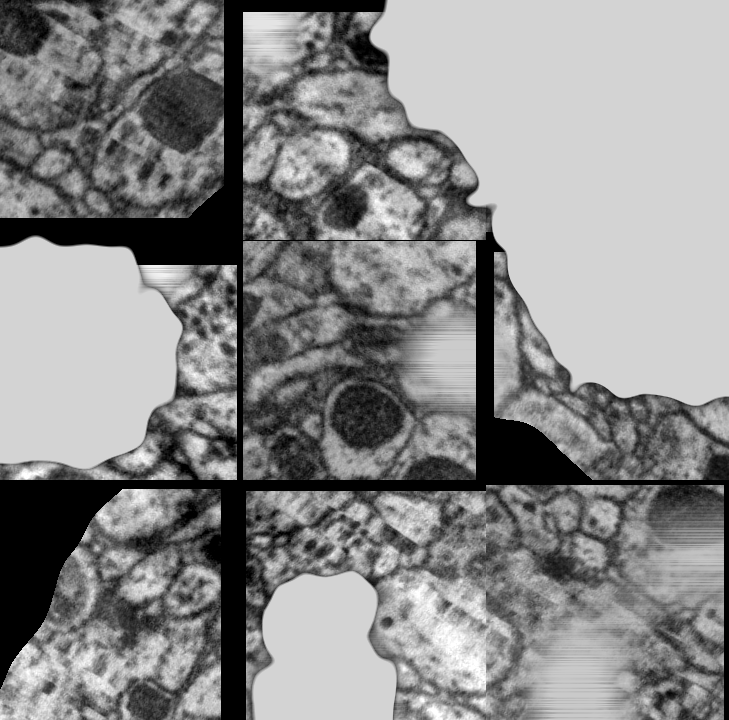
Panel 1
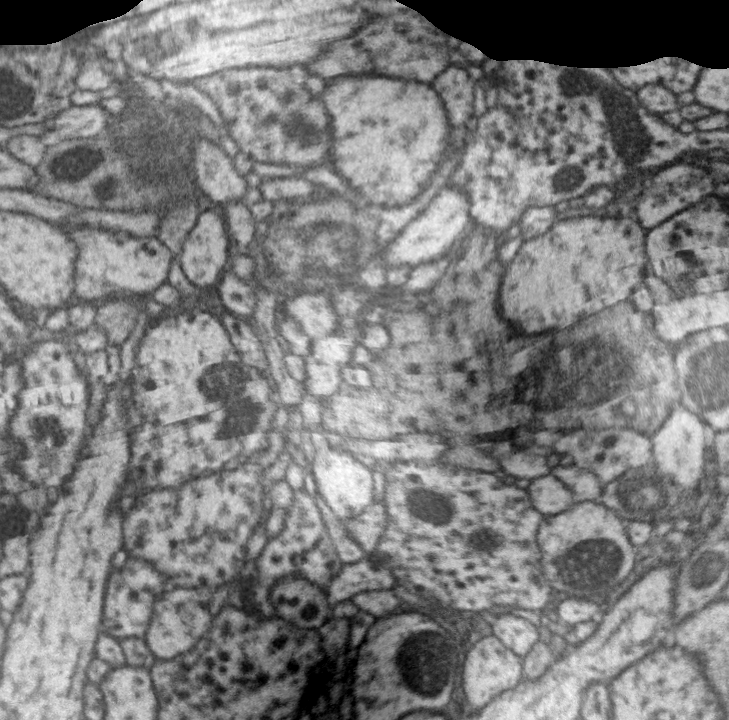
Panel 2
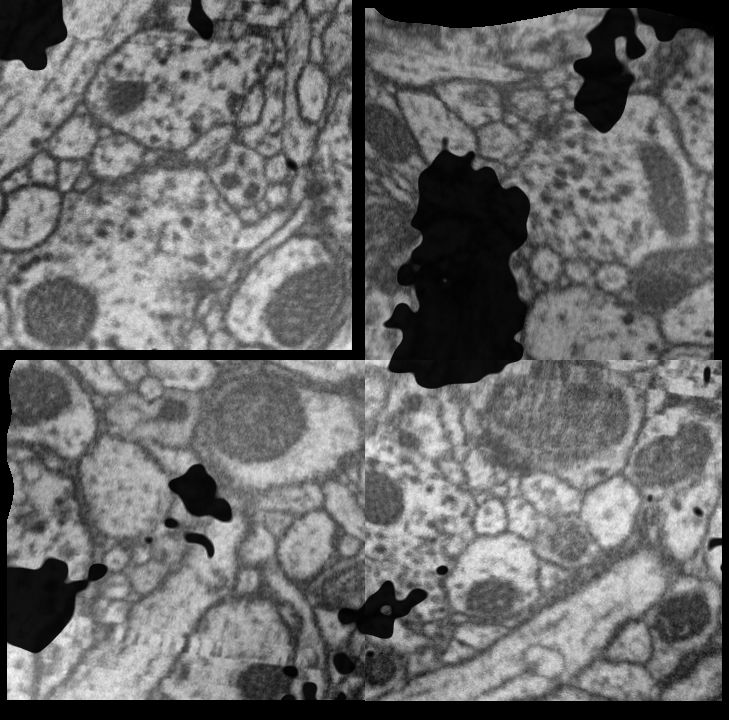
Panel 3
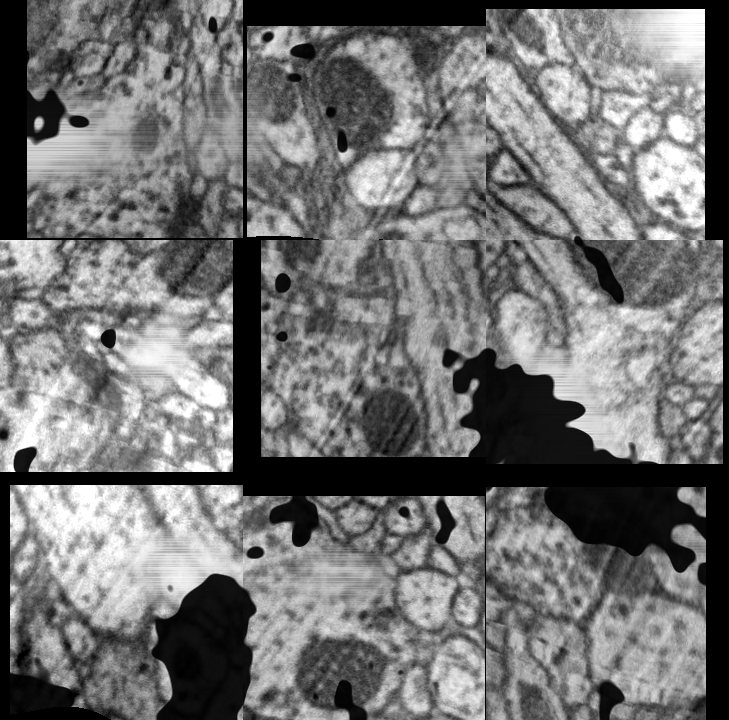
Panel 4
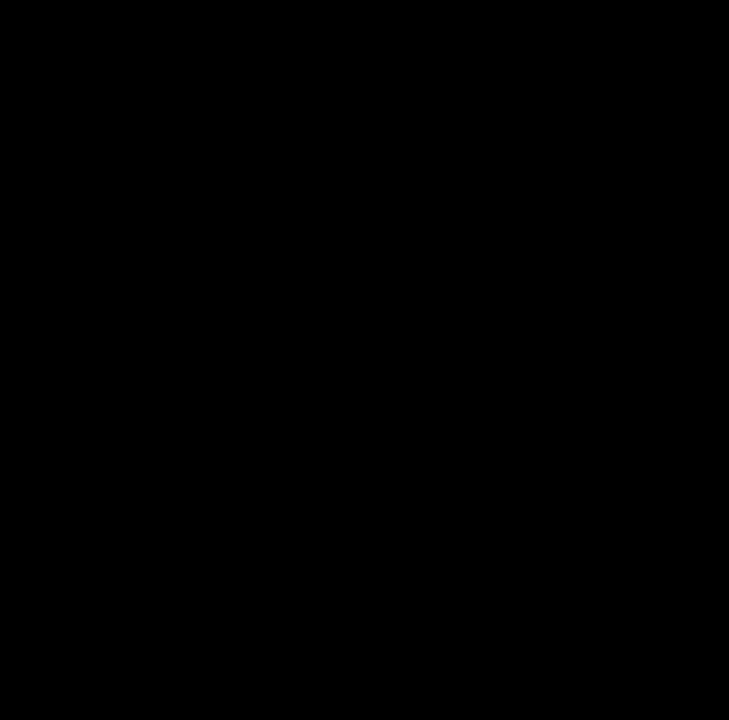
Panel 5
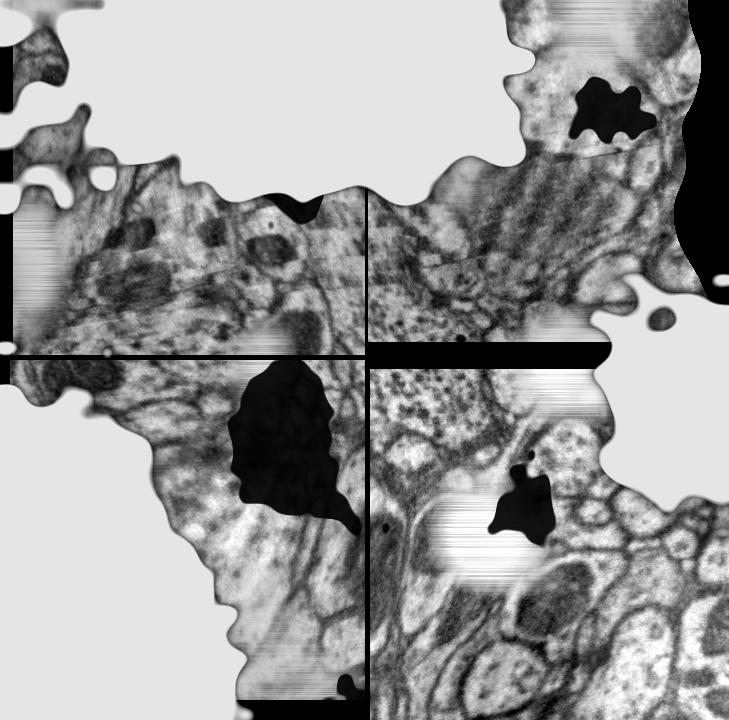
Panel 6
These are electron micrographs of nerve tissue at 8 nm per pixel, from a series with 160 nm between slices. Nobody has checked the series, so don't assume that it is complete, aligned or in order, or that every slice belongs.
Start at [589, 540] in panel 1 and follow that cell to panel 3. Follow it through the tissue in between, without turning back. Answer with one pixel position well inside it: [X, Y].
[480, 475]

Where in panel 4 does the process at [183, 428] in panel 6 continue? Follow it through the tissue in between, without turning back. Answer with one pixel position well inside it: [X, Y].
[354, 519]

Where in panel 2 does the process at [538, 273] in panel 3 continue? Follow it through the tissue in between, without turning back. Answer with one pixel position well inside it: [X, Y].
[536, 221]

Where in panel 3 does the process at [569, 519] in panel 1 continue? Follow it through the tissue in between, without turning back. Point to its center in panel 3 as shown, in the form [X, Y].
[522, 523]

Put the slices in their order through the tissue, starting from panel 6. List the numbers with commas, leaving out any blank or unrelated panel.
6, 4, 3, 2, 1

